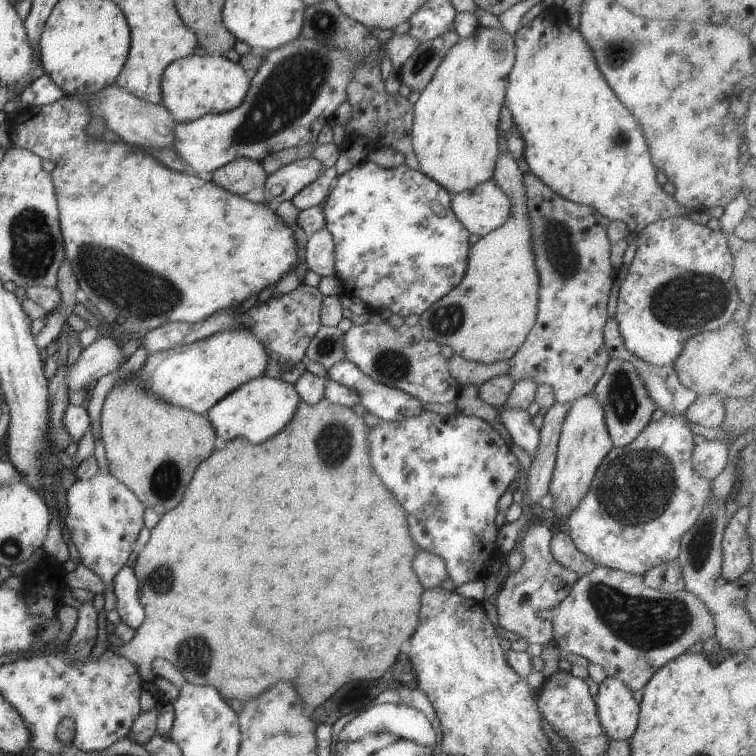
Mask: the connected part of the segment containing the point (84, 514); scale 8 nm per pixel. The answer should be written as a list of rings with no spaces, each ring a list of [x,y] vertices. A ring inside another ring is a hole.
[[[109,473],[106,475],[93,475],[91,478],[77,479],[66,490],[67,515],[62,524],[67,540],[73,543],[77,554],[81,557],[81,565],[94,572],[105,585],[104,610],[115,610],[115,593],[112,585],[113,577],[116,572],[127,562],[131,550],[135,550],[135,538],[141,528],[143,528],[144,506],[137,500],[137,497],[114,476]]]

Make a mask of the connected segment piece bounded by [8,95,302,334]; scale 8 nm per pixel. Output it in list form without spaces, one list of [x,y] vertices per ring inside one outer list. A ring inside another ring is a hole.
[[[63,95],[57,98],[57,100],[50,102],[49,104],[41,105],[39,108],[39,112],[35,112],[35,114],[32,114],[31,116],[29,116],[29,118],[25,118],[23,122],[21,122],[21,120],[17,120],[17,118],[11,120],[11,127],[8,131],[8,135],[10,138],[11,145],[23,147],[24,149],[30,150],[33,154],[36,154],[41,160],[51,160],[51,162],[54,162],[54,168],[49,174],[51,175],[54,191],[56,194],[59,228],[62,236],[62,243],[64,246],[64,258],[67,258],[67,260],[71,263],[71,268],[73,268],[73,272],[77,277],[79,295],[89,300],[89,302],[91,302],[91,304],[93,304],[93,306],[95,306],[95,308],[99,310],[104,320],[111,324],[112,327],[117,327],[117,330],[119,330],[120,333],[125,330],[126,332],[133,332],[133,334],[135,334],[135,332],[139,334],[139,332],[147,332],[153,330],[155,327],[165,324],[165,322],[199,322],[200,320],[207,318],[210,314],[213,314],[213,311],[221,310],[227,307],[237,308],[240,302],[245,300],[249,295],[255,293],[257,294],[263,287],[275,286],[275,283],[279,280],[282,274],[285,274],[285,272],[289,270],[293,271],[294,266],[299,264],[299,262],[301,261],[302,253],[295,249],[294,239],[292,236],[293,231],[291,231],[288,225],[281,221],[281,217],[279,217],[275,213],[272,207],[268,207],[266,203],[263,202],[253,203],[248,200],[245,200],[239,195],[234,195],[229,191],[223,190],[222,188],[215,186],[209,179],[205,177],[197,176],[195,174],[190,175],[175,172],[174,170],[167,168],[163,163],[160,163],[155,157],[151,156],[149,152],[145,152],[144,149],[138,149],[138,147],[135,147],[134,145],[128,145],[127,143],[124,143],[121,140],[109,137],[92,137],[91,135],[88,135],[86,133],[86,130],[84,129],[90,119],[91,118],[89,117],[88,108],[85,102],[79,101],[73,95]]]

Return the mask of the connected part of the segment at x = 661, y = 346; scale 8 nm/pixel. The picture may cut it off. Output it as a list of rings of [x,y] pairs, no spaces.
[[[687,214],[679,215],[678,217],[667,217],[649,223],[638,232],[637,236],[634,257],[630,265],[627,267],[627,273],[624,280],[618,288],[614,319],[617,321],[617,326],[625,348],[627,348],[631,354],[644,360],[646,363],[662,367],[663,365],[671,364],[671,362],[677,358],[677,355],[681,352],[681,349],[688,338],[691,338],[694,334],[713,330],[718,326],[725,324],[727,321],[731,320],[733,312],[742,307],[741,300],[736,291],[736,286],[732,279],[734,259],[727,246],[728,242],[726,241],[726,236],[720,230],[712,231],[706,225],[693,223]]]

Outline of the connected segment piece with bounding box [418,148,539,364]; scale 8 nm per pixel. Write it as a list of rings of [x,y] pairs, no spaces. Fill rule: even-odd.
[[[501,148],[492,179],[509,199],[509,216],[501,226],[479,237],[469,247],[461,282],[418,315],[418,325],[426,339],[450,346],[470,361],[491,364],[509,359],[525,340],[536,317],[538,270],[531,246],[522,176],[515,159]]]

